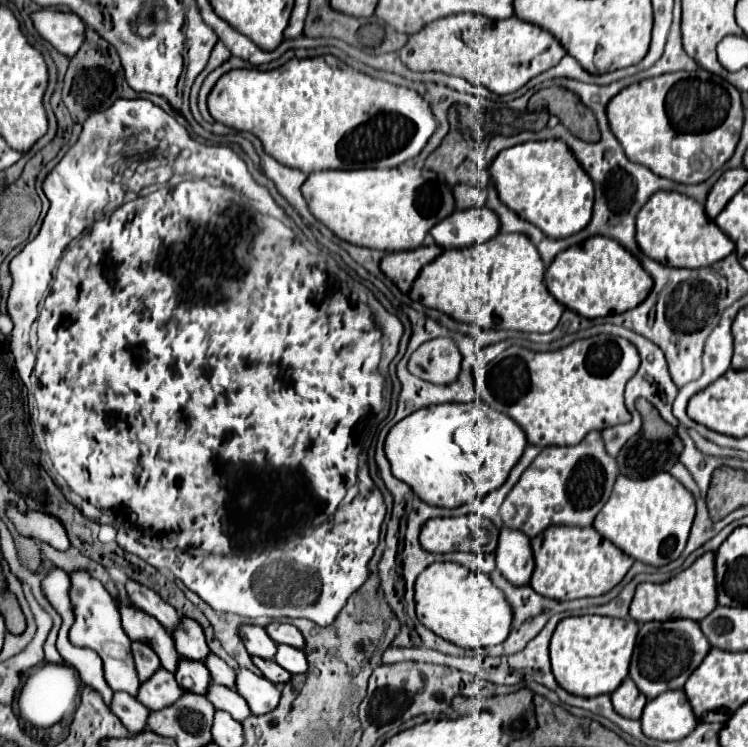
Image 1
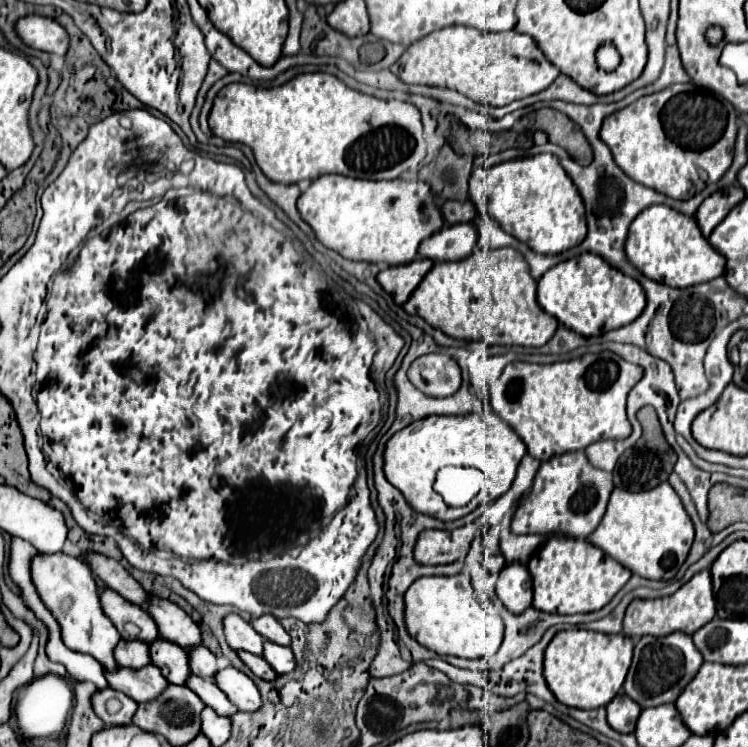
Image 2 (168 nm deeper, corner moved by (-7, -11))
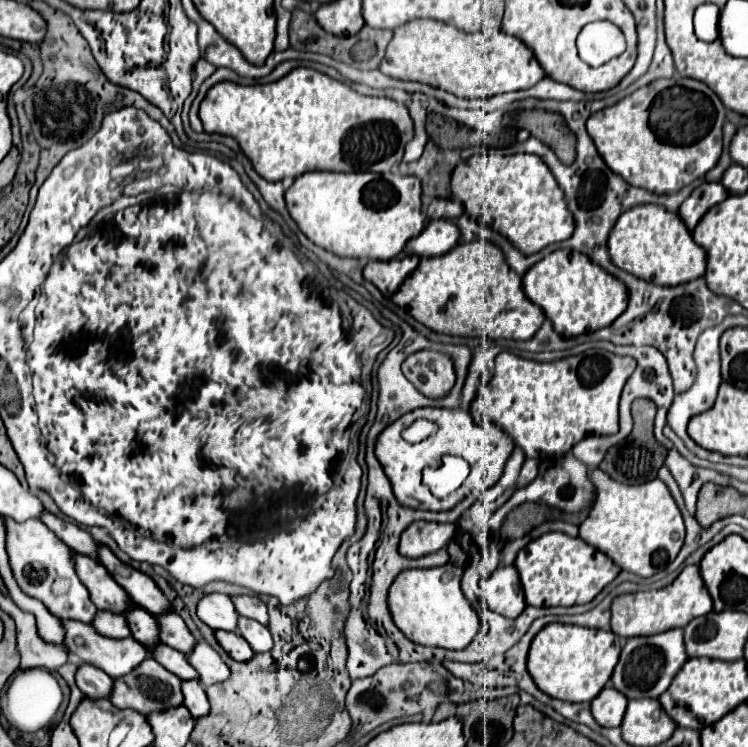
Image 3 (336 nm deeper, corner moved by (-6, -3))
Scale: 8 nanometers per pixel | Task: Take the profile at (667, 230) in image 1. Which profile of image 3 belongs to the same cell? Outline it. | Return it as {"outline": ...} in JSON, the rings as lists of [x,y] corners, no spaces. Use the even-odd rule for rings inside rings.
{"outline":[[[654,204],[634,206],[616,220],[608,236],[608,256],[614,266],[660,286],[678,286],[696,280],[706,272],[706,254],[694,244],[688,228],[678,220],[678,214]]]}

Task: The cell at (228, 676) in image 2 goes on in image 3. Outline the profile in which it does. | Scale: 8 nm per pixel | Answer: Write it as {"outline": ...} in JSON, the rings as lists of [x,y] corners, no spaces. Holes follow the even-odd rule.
{"outline":[[[204,640],[196,642],[192,652],[186,654],[186,660],[198,672],[198,678],[204,686],[216,684],[218,680],[226,680],[226,676],[230,676],[230,670],[226,668],[226,664],[222,664],[220,656]]]}

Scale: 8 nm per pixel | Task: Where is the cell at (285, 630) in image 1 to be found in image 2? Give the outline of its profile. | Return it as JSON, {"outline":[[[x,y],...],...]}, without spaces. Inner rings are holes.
{"outline":[[[261,616],[261,618],[253,618],[251,626],[257,628],[257,632],[267,638],[269,642],[275,642],[279,646],[291,646],[291,636],[285,632],[285,628],[281,628],[281,624],[273,618],[273,616]]]}

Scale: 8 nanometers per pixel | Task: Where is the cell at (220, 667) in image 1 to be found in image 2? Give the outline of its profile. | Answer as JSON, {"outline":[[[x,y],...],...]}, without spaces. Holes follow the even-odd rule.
{"outline":[[[191,648],[191,672],[195,676],[201,676],[201,678],[215,678],[215,674],[219,672],[217,668],[217,658],[205,648]]]}

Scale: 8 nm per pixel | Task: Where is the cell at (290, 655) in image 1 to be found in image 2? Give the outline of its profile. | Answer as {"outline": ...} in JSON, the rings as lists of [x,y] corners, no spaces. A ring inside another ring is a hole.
{"outline":[[[265,642],[263,656],[277,674],[289,674],[289,672],[293,672],[297,668],[297,660],[295,660],[291,648],[283,648],[279,644]]]}

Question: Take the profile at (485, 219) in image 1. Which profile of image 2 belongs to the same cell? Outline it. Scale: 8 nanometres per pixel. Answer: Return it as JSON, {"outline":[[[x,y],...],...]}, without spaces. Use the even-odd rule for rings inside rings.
{"outline":[[[453,224],[435,232],[431,240],[423,240],[419,254],[423,258],[445,262],[445,260],[463,260],[467,258],[479,240],[479,230],[475,224]]]}

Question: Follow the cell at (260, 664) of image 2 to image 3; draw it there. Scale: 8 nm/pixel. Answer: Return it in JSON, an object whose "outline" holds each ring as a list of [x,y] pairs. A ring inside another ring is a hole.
{"outline":[[[214,630],[214,636],[218,640],[218,644],[234,658],[234,660],[250,660],[250,656],[254,654],[252,648],[246,644],[246,640],[242,640],[242,636],[234,634],[234,632],[226,632],[226,630]]]}

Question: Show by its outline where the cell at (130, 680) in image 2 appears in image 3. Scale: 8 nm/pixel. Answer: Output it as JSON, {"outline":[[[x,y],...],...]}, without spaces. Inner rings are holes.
{"outline":[[[60,620],[62,626],[64,626],[64,646],[68,650],[68,658],[74,662],[78,660],[80,664],[82,662],[88,662],[88,664],[94,664],[98,666],[100,670],[104,670],[108,676],[112,678],[118,678],[130,670],[134,670],[140,660],[144,660],[148,654],[146,654],[146,648],[142,648],[142,644],[138,644],[132,636],[130,638],[106,638],[102,634],[98,634],[94,630],[92,624],[84,624],[84,622],[78,622],[78,620]]]}

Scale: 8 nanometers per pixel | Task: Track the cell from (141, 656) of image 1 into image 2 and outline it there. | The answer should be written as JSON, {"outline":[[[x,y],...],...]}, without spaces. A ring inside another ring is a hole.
{"outline":[[[121,640],[119,648],[117,648],[117,660],[123,668],[131,668],[131,670],[139,670],[143,666],[153,664],[149,646],[143,644],[141,640],[133,640],[133,642]]]}

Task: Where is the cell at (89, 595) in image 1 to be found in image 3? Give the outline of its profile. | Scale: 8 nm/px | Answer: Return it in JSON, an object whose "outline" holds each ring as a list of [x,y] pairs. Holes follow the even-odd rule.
{"outline":[[[8,516],[2,518],[6,526],[6,552],[8,552],[10,568],[22,592],[46,604],[46,608],[58,618],[82,620],[90,624],[98,608],[90,602],[86,586],[78,580],[74,572],[72,550],[58,536],[54,536],[54,532],[50,532],[40,520],[30,518],[24,522],[16,522]]]}

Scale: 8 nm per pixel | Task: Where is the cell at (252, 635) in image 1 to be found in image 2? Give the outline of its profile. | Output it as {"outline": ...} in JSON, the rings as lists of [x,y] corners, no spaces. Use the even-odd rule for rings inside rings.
{"outline":[[[229,614],[223,624],[225,624],[227,644],[233,650],[245,650],[255,656],[263,656],[263,642],[265,640],[259,632],[255,632],[255,628],[249,622],[245,622],[237,614]]]}

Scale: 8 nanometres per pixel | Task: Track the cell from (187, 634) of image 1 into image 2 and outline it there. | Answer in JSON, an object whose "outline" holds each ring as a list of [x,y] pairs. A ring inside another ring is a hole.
{"outline":[[[151,596],[151,608],[147,608],[147,612],[159,624],[159,634],[163,640],[173,642],[185,650],[201,646],[199,626],[177,604]]]}

